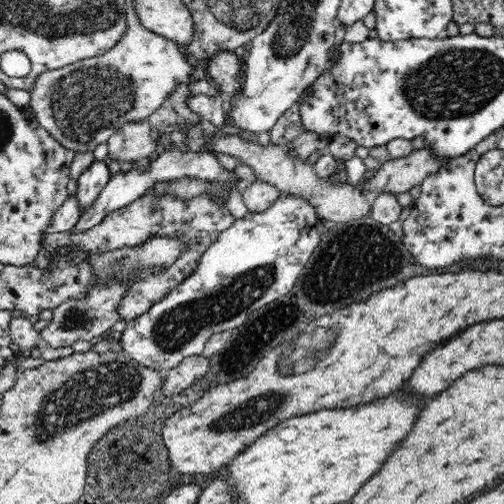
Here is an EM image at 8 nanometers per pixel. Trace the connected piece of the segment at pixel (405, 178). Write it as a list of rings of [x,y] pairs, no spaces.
[[[426,146],[406,158],[390,159],[382,163],[376,173],[366,176],[357,187],[362,194],[371,198],[382,193],[396,195],[408,192],[449,162],[449,158],[436,161],[432,154],[433,151]]]

